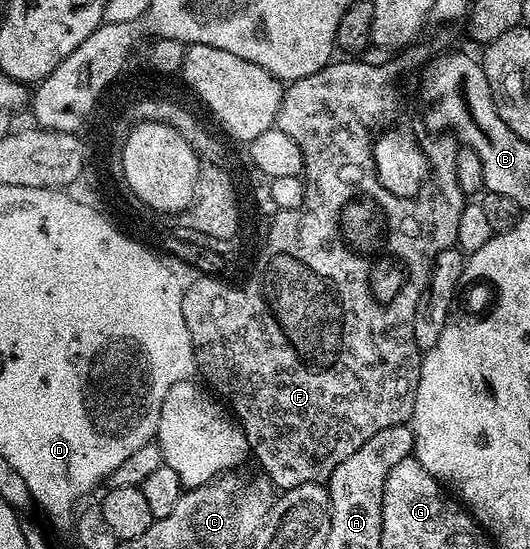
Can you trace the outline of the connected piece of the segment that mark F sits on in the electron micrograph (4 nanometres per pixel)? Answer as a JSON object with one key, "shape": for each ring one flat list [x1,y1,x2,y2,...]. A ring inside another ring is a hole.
{"shape":[[412,52,397,53,382,64,366,64,361,60,355,62,333,60,318,72,302,76,298,81,289,82,284,86,275,129,286,132,286,136,290,136,290,140,294,140,294,144,302,148,304,199,302,204,298,204,298,208,279,211,270,219,268,234,272,242,276,242,276,278,252,278,252,286,248,286,248,290,224,290,224,286,216,286,216,281,211,276,205,276,194,279,182,290,182,316,190,332,190,344,194,348,199,377,230,407,231,413,244,431,251,457,254,462,256,458,257,464,260,465,257,467,280,492,311,482,327,483,334,468,338,468,338,464,342,464,346,456,354,456,354,452,358,452,358,448,362,448,362,444,366,444,370,436,382,432,382,428,403,426,412,417,422,357,422,351,414,344,416,311,421,307,422,295,427,291,428,277,438,252,451,250,456,246,458,220,462,220,466,196,434,194,434,178,424,178,426,174,424,160,426,162,430,160,424,154,457,152,458,143,448,132,440,132,433,136,423,121,416,119,415,122,408,115,408,110,404,107,404,93,408,90,407,78,416,69,417,73,422,66,418,55,408,53],[336,130,356,130,356,138,360,141,360,147,357,150,346,151,337,166]]}

